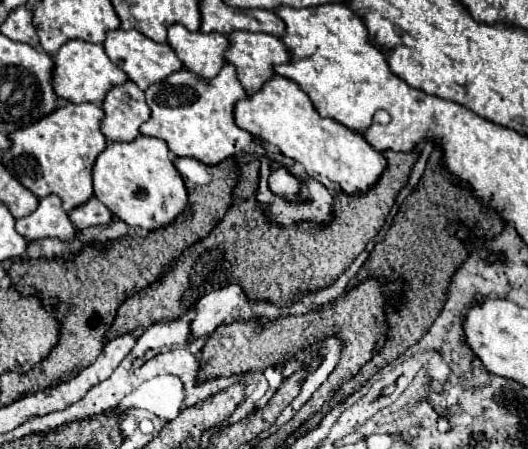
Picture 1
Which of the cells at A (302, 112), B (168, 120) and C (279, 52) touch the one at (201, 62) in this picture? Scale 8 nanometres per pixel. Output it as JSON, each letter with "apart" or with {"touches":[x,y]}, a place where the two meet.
{"A":"apart","B":{"touches":[202,76]},"C":{"touches":[226,48]}}

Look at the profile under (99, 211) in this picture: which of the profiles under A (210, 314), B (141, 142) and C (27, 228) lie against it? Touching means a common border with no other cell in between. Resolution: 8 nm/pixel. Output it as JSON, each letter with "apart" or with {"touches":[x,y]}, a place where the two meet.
{"A":"apart","B":{"touches":[103,204]},"C":{"touches":[70,221]}}

